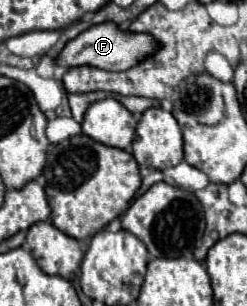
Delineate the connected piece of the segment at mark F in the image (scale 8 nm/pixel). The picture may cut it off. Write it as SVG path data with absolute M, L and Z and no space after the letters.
M105 22L105 24L97 24L91 26L89 30L81 32L77 38L69 40L69 44L65 44L65 48L61 50L61 56L57 56L55 64L61 68L79 68L79 66L91 66L91 68L101 68L101 70L129 70L131 66L135 66L139 60L143 60L145 56L153 54L157 48L155 40L147 34L131 34L121 30L119 26Z

